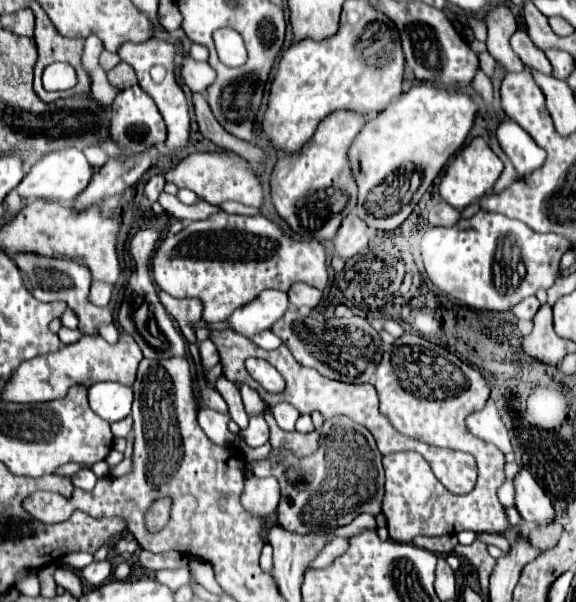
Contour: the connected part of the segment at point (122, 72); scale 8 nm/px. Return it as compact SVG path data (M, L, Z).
M120 62L114 70L108 72L108 80L110 80L114 86L118 86L118 88L126 88L128 84L130 84L130 86L136 84L136 72L134 72L134 68L132 68L130 64Z

